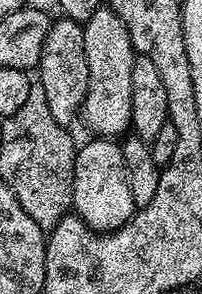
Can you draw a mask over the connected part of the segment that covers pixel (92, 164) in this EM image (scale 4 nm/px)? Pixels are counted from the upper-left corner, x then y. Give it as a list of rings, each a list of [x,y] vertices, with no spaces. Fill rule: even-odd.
[[[92,138],[89,144],[81,143],[74,158],[74,186],[72,187],[71,211],[86,222],[95,232],[117,232],[117,230],[136,215],[138,209],[134,194],[130,194],[130,182],[126,170],[126,158],[123,147],[112,138]]]

